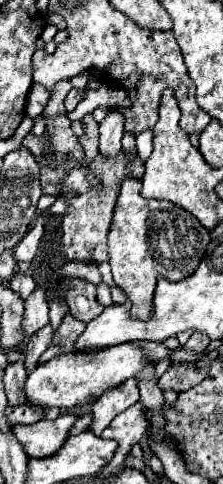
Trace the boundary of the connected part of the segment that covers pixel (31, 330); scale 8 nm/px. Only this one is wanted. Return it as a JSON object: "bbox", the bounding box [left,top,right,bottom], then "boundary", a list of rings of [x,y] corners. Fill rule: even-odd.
{"bbox":[21,286,49,338],"boundary":[[[39,286],[39,288],[35,288],[35,292],[25,302],[25,318],[21,324],[25,338],[33,336],[39,328],[43,328],[49,322],[47,314],[49,314],[47,294],[45,294],[45,288]]]}

